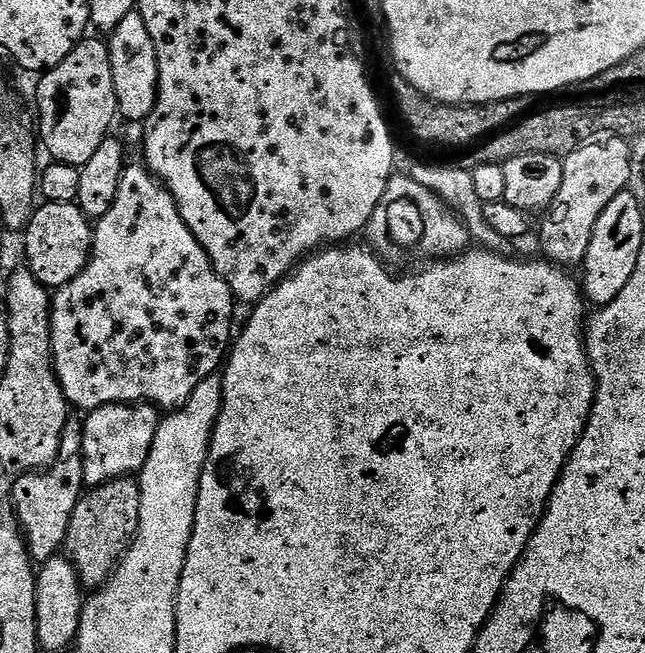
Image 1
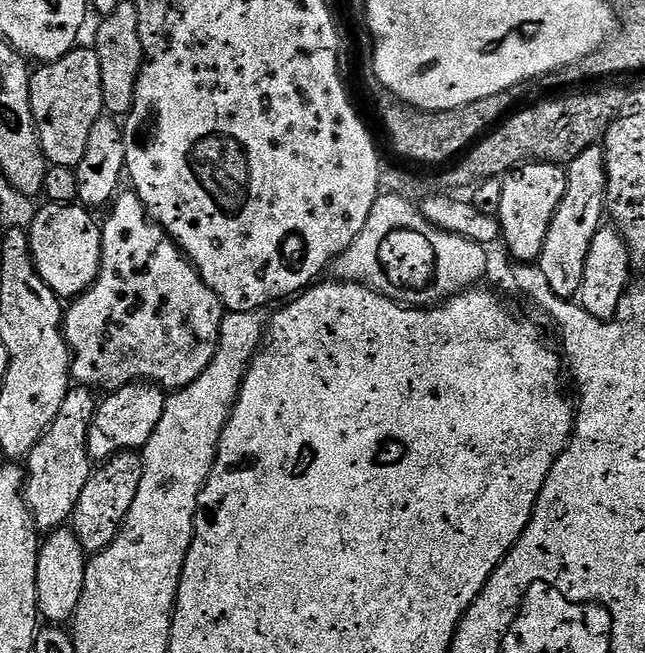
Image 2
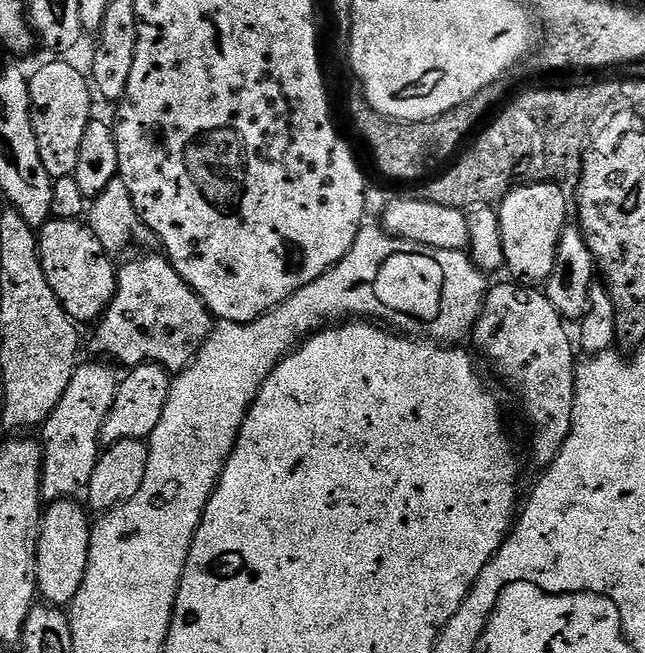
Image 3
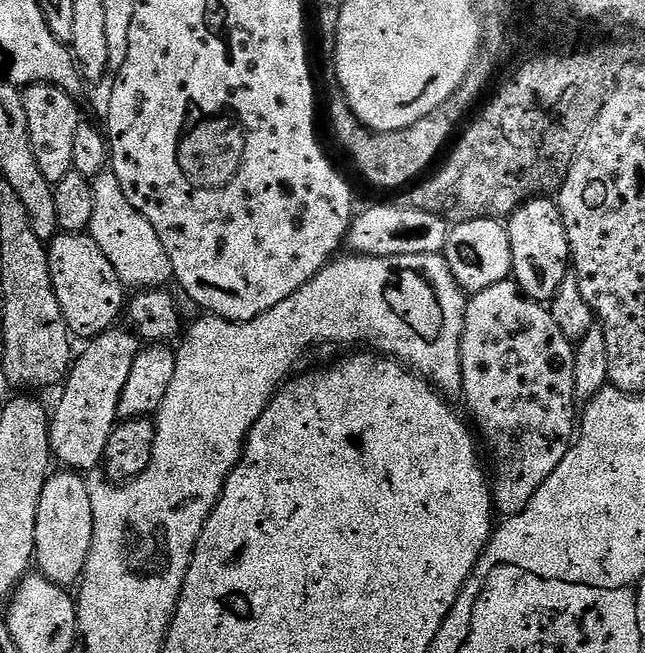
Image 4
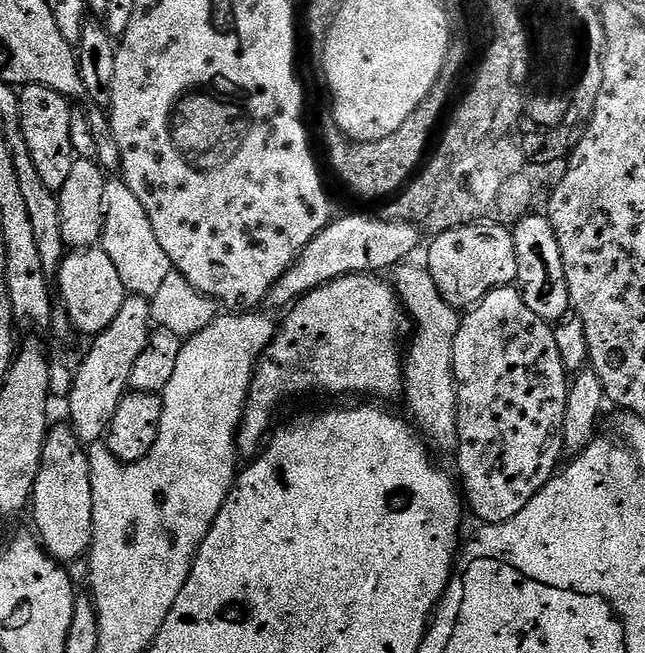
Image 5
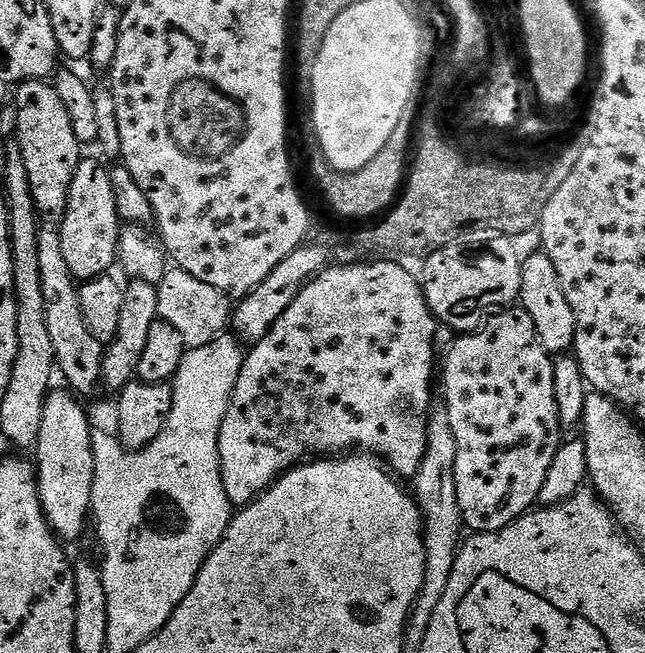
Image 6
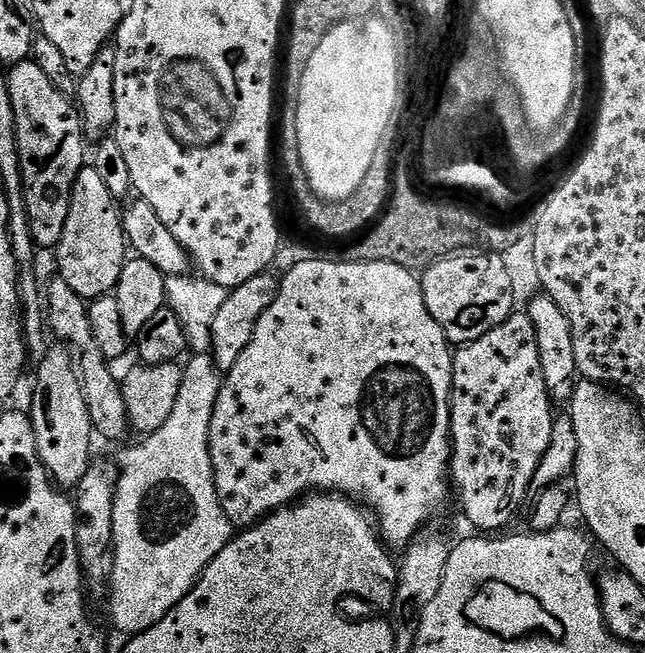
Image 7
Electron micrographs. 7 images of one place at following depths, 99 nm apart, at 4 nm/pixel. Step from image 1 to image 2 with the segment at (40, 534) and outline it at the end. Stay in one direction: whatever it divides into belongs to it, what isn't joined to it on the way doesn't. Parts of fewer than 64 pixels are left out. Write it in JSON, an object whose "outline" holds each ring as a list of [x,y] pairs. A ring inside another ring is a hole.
{"outline":[[[83,386],[69,390],[58,418],[54,418],[38,446],[26,458],[24,497],[41,533],[54,532],[71,521],[78,498],[82,498],[82,490],[86,490],[86,482],[94,471],[94,462],[88,456],[88,435],[98,400],[92,396],[95,395]]]}

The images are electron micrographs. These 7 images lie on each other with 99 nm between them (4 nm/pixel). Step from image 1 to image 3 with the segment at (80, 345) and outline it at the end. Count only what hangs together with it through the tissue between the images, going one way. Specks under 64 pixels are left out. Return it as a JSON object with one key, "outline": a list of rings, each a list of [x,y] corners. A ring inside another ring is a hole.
{"outline":[[[163,254],[136,256],[133,260],[126,261],[124,265],[122,263],[119,265],[114,298],[104,315],[95,321],[91,329],[92,348],[104,355],[101,357],[117,365],[125,364],[125,369],[128,370],[140,364],[160,364],[167,368],[169,373],[176,374],[191,364],[208,335],[212,333],[213,323],[214,317],[202,302],[202,298],[198,298],[198,294],[181,278],[178,270],[174,270],[167,256]]]}

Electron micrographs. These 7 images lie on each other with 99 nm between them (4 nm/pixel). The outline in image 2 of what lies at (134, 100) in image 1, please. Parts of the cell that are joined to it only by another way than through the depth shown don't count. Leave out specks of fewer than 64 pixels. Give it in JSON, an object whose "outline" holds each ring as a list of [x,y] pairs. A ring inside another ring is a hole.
{"outline":[[[125,2],[99,22],[101,24],[96,32],[94,51],[98,54],[98,62],[102,66],[104,111],[113,118],[123,118],[132,109],[138,74],[144,64],[142,38],[138,34],[138,10],[135,3]]]}

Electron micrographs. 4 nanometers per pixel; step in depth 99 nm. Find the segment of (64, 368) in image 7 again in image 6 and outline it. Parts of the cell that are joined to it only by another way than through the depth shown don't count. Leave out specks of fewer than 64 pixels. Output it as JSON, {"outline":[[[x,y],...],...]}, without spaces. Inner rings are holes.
{"outline":[[[49,391],[44,400],[42,422],[34,445],[34,463],[44,517],[57,537],[69,542],[83,534],[84,523],[90,520],[94,486],[94,428],[88,425],[88,416],[79,404],[81,401],[71,391],[56,391]]]}

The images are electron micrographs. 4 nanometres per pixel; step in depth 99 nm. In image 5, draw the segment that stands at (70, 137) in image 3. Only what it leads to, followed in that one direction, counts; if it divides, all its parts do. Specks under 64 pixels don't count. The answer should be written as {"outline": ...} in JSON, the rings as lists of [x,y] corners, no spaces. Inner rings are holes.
{"outline":[[[37,84],[27,85],[19,93],[19,97],[20,132],[24,136],[30,158],[34,158],[34,166],[38,169],[42,182],[46,182],[51,192],[59,193],[60,188],[66,186],[66,178],[70,178],[70,170],[74,163],[74,153],[70,142],[73,105],[67,96]]]}

